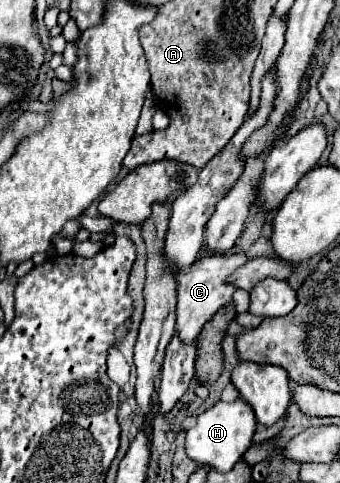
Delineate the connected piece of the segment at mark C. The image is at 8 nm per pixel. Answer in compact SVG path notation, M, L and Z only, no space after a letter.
M225 253L213 257L197 257L189 271L181 271L177 275L177 333L185 343L191 343L199 337L205 323L231 301L235 289L229 285L229 277L249 261L245 253Z

